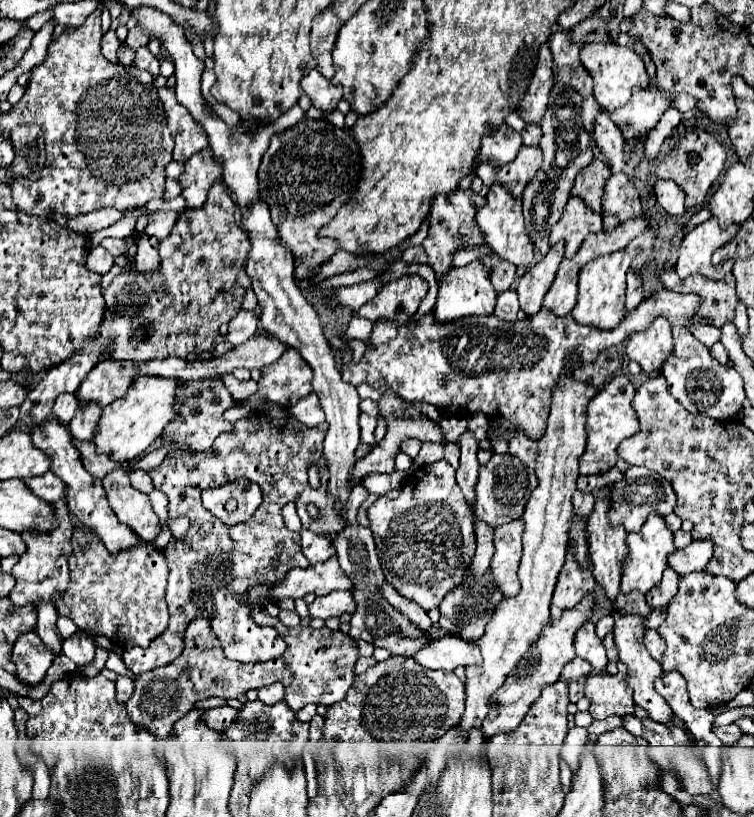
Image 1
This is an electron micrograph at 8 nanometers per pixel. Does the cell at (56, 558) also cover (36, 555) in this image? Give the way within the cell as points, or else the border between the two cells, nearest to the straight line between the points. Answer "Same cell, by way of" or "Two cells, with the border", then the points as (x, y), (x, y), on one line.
Same cell, by way of (46, 559)

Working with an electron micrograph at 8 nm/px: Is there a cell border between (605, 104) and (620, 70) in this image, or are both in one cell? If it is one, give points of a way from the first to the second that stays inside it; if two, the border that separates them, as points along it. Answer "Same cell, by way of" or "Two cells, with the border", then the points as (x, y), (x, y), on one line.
Same cell, by way of (615, 87)

